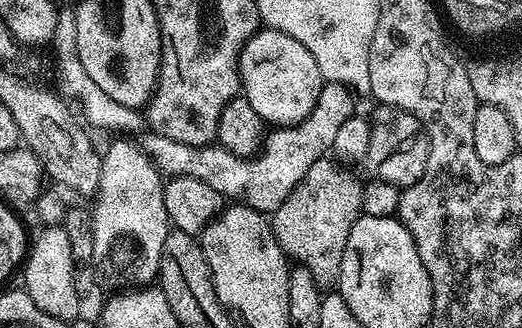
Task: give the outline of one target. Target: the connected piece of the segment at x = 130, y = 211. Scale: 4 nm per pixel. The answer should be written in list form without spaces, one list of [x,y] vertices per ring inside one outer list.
[[[116,140],[108,149],[103,149],[100,162],[100,181],[91,205],[94,226],[94,272],[105,280],[112,290],[139,290],[149,287],[160,275],[160,261],[165,259],[164,243],[170,231],[170,221],[164,201],[165,181],[139,145],[128,140]]]

